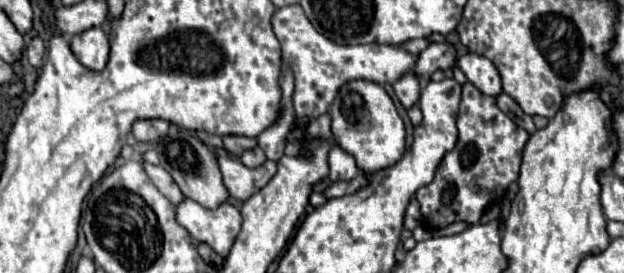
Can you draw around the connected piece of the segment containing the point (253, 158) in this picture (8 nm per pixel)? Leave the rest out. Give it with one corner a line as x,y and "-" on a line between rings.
252,148
252,150
246,150
242,156
240,156
240,162
244,164
244,166
250,166
250,168
254,168
254,166
260,166
262,162
266,162
266,154
264,154
264,150
262,148

